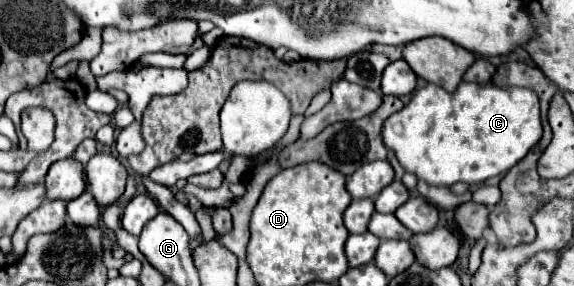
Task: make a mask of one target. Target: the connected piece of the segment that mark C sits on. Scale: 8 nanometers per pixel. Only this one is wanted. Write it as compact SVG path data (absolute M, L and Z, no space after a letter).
M461 83L459 87L457 87L457 91L455 93L447 93L443 87L437 87L437 85L425 85L423 89L417 89L415 93L413 93L413 97L411 97L411 101L401 109L401 111L397 111L395 115L391 115L385 123L383 123L383 143L389 147L389 149L393 149L395 151L395 155L397 155L397 159L399 159L399 163L403 165L403 169L405 171L411 171L411 173L415 173L419 179L423 179L423 181L427 181L427 183L433 183L433 185L453 185L453 183L459 183L459 181L465 181L465 183L469 183L469 185L473 185L473 183L483 183L483 181L487 181L489 177L495 177L495 175L503 175L503 173L507 173L515 163L519 163L537 143L539 143L539 139L541 139L541 119L539 119L539 99L537 99L537 93L535 91L529 91L529 89L525 89L525 87L497 87L495 83L483 83L483 85L479 85L479 83Z

